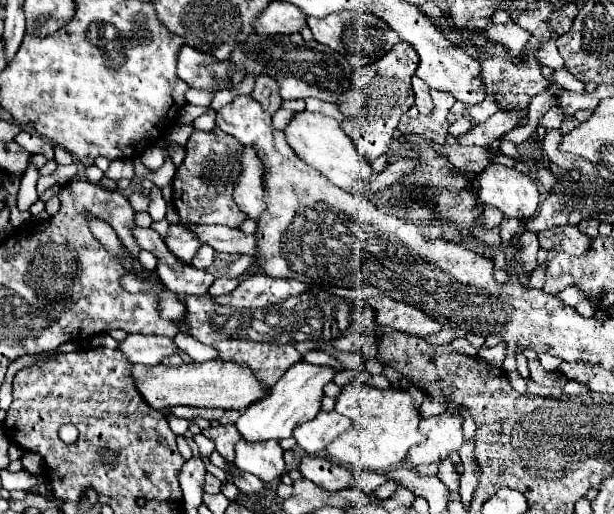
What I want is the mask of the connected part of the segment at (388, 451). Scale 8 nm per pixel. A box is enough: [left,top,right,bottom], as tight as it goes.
[325,371,419,471]

